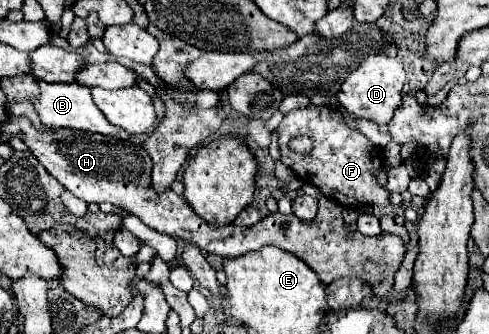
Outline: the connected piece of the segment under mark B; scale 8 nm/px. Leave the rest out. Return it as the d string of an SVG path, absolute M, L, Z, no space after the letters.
M36 81L40 95L32 101L34 109L40 117L40 121L46 127L68 127L68 129L82 129L82 131L92 131L92 133L104 133L110 137L118 137L118 139L130 139L128 133L112 127L106 117L102 117L100 109L94 105L92 101L92 93L90 87L86 85L78 85L78 83L48 83L48 81Z

